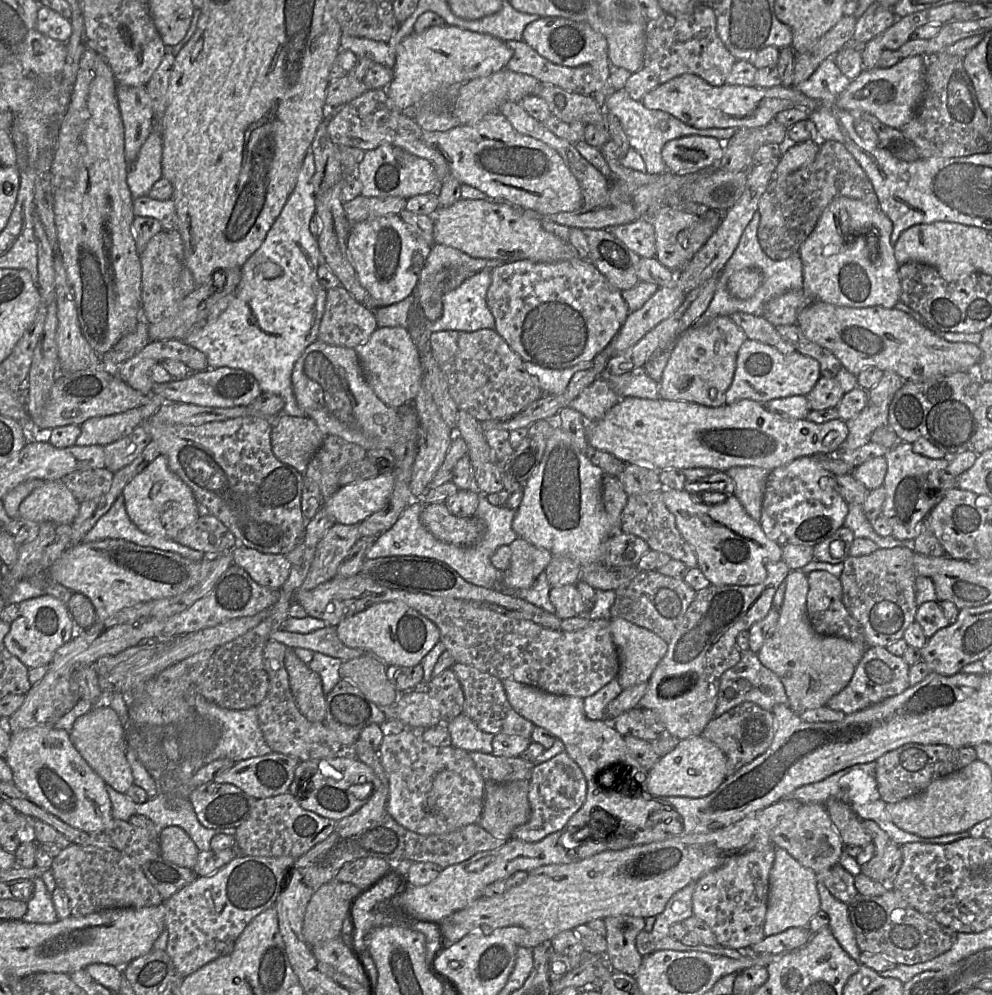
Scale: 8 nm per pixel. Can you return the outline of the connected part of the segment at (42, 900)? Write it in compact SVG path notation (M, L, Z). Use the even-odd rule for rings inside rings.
M42 877L36 878L34 893L27 902L27 911L22 920L27 923L52 924L58 921L57 913Z

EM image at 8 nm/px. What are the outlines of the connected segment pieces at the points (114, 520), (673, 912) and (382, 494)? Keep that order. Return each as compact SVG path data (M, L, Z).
M121 495L116 499L111 508L83 536L82 542L95 542L103 539L122 539L143 547L175 552L194 561L203 560L206 556L213 556L179 544L172 539L158 535L149 535L141 531L130 520Z
M690 883L676 892L668 901L665 909L655 917L653 929L650 932L654 939L654 951L675 950L675 951L698 951L708 954L722 955L733 959L739 959L743 953L751 953L751 950L740 950L726 948L723 946L688 946L680 940L672 939L669 935L670 927L675 923L693 915L692 896L696 883Z
M394 471L380 473L375 478L340 487L325 502L325 509L337 523L359 524L389 502L394 486Z

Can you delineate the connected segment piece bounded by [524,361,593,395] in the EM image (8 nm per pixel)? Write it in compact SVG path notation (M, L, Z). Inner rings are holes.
M524 362L526 371L537 380L544 395L559 395L567 388L575 373L592 368L593 362L581 362L567 369L548 369L537 364Z

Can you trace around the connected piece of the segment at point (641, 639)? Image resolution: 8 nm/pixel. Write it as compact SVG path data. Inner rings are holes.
M608 618L613 642L619 656L619 672L616 680L623 690L647 682L654 669L668 650L668 642L655 633L637 626L625 619Z

